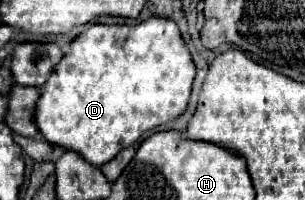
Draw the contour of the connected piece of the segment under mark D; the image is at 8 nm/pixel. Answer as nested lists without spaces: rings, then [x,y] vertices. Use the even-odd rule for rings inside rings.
[[[150,17],[148,21],[142,21],[140,25],[134,25],[134,27],[128,27],[128,25],[92,25],[88,27],[82,35],[78,35],[74,41],[72,41],[72,49],[70,53],[66,53],[62,57],[62,61],[56,65],[56,69],[52,71],[52,75],[48,77],[48,81],[42,85],[40,89],[40,99],[36,101],[36,109],[34,109],[34,123],[40,131],[40,135],[50,143],[50,145],[58,145],[62,149],[70,149],[70,151],[76,151],[80,157],[84,157],[90,165],[94,167],[102,167],[104,163],[112,161],[124,147],[130,147],[134,145],[140,135],[144,131],[150,131],[162,123],[168,123],[172,119],[176,119],[178,115],[182,115],[186,111],[186,105],[188,105],[188,99],[190,99],[190,91],[192,91],[192,81],[194,81],[194,75],[196,75],[196,67],[192,63],[192,55],[186,47],[186,43],[182,41],[182,35],[178,31],[178,25],[174,21],[164,21],[162,17]]]

